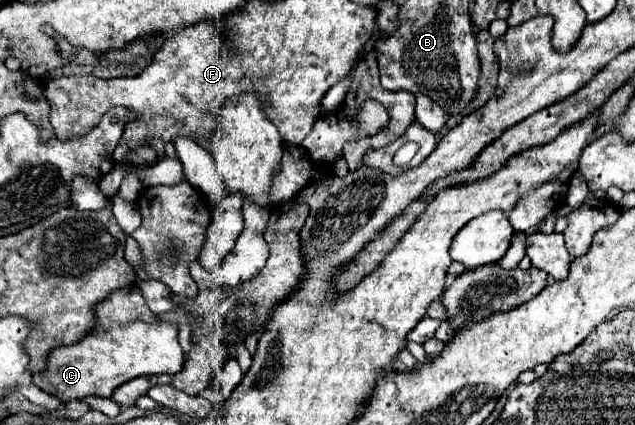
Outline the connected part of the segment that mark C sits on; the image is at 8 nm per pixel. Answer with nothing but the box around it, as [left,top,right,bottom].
[33,286,183,400]

